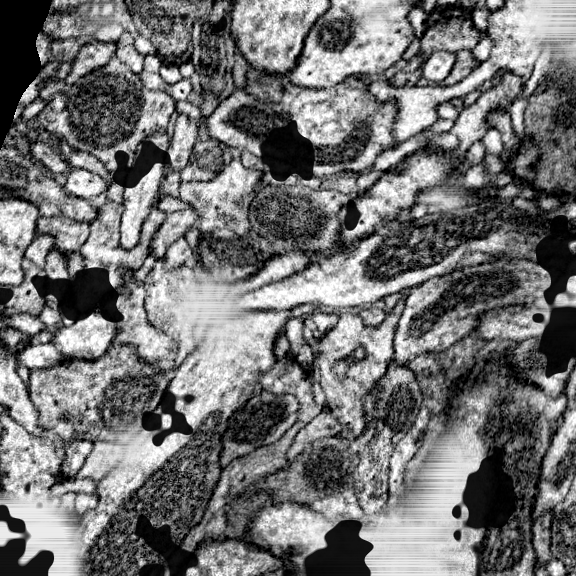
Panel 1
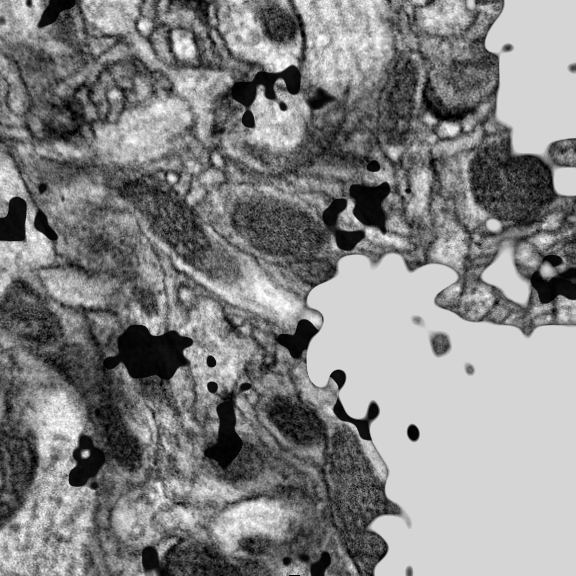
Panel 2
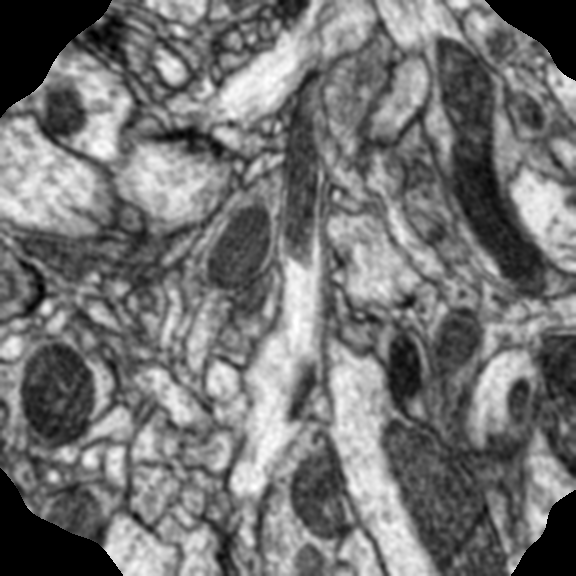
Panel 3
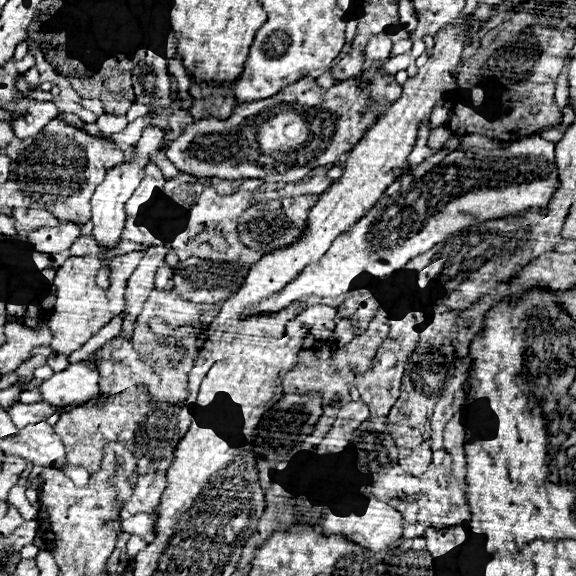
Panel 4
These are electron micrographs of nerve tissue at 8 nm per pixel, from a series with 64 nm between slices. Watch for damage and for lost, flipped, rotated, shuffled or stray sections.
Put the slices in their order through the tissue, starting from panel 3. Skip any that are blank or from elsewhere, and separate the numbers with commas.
3, 2, 1, 4

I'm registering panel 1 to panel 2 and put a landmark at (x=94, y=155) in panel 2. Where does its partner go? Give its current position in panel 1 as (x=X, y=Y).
(x=512, y=205)

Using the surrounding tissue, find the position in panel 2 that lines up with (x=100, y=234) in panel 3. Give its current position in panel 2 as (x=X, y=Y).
(x=352, y=124)

